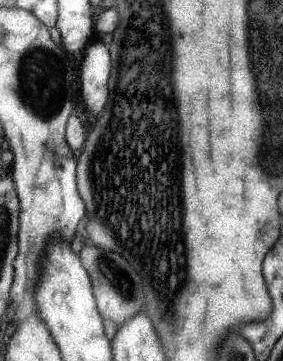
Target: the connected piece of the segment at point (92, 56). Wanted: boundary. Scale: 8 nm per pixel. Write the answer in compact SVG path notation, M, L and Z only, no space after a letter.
M92 43L86 49L86 57L82 61L82 99L86 103L86 107L98 115L102 111L102 107L106 105L108 99L108 81L112 79L112 71L114 71L114 63L112 57L108 53L108 49L102 43Z

